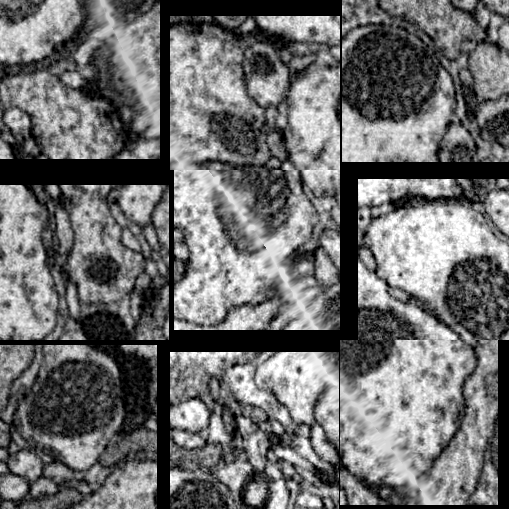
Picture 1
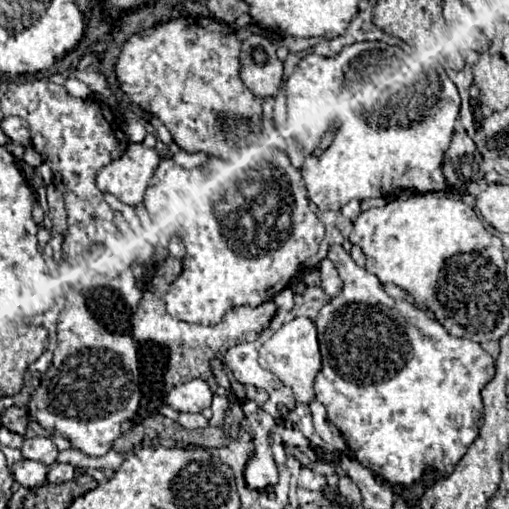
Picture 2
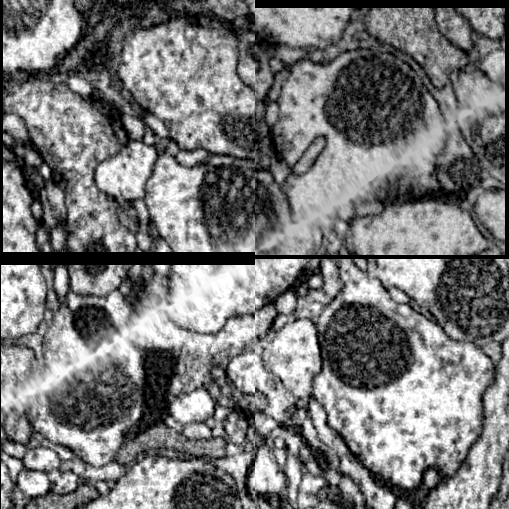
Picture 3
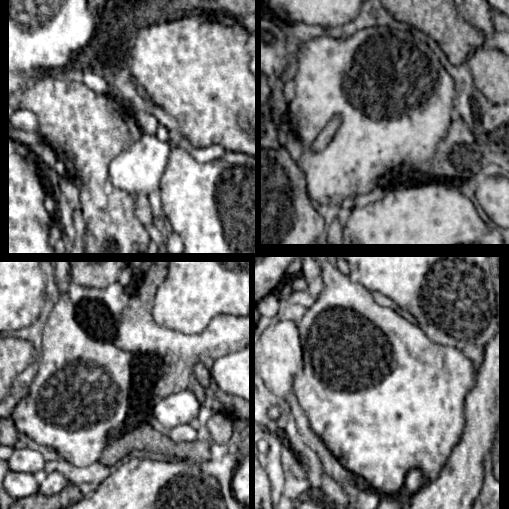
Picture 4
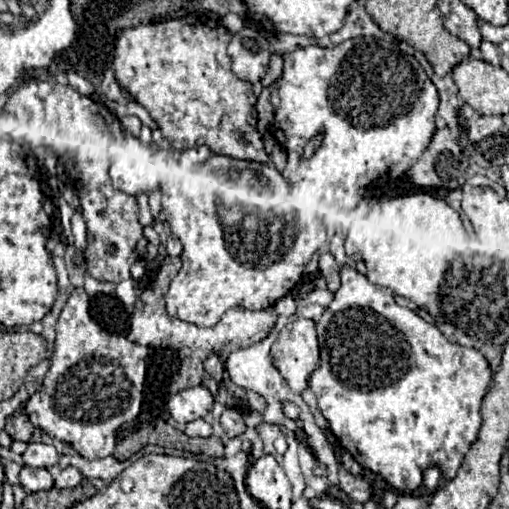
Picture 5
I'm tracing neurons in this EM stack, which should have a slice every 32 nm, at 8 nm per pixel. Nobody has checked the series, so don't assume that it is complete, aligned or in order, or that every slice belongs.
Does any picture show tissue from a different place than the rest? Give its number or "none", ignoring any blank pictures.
none

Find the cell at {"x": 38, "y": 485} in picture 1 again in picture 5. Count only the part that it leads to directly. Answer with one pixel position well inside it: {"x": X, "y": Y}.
{"x": 70, "y": 477}

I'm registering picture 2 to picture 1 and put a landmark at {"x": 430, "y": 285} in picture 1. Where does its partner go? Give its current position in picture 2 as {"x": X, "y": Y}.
{"x": 421, "y": 279}

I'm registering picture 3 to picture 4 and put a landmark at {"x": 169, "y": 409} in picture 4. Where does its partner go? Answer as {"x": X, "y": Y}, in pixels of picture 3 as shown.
{"x": 184, "y": 408}

